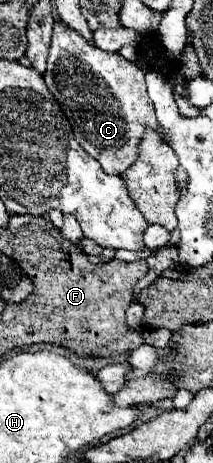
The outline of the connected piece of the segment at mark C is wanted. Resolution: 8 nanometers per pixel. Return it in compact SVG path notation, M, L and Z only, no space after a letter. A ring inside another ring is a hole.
M61 19L53 23L53 39L43 77L69 119L75 141L97 159L109 175L123 173L135 161L137 143L145 129L159 131L143 71L125 61L119 53L101 51L97 45L85 41Z

